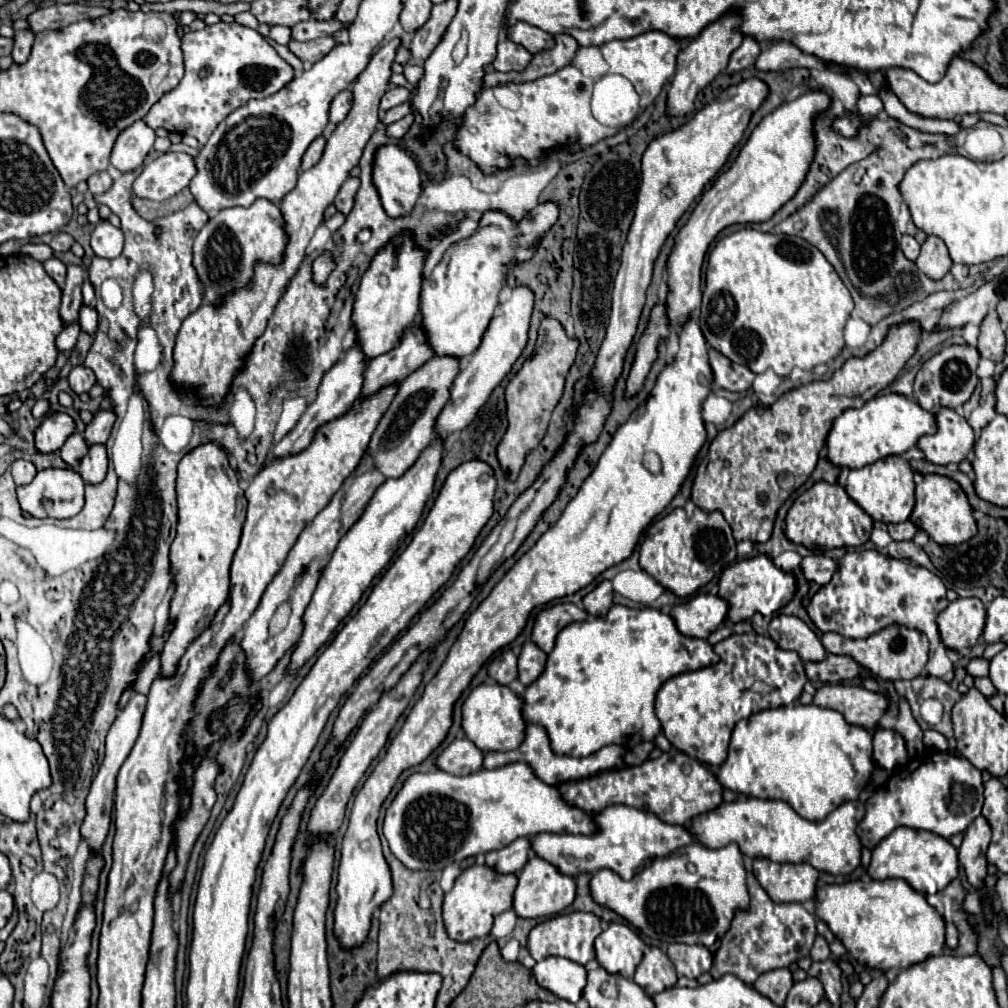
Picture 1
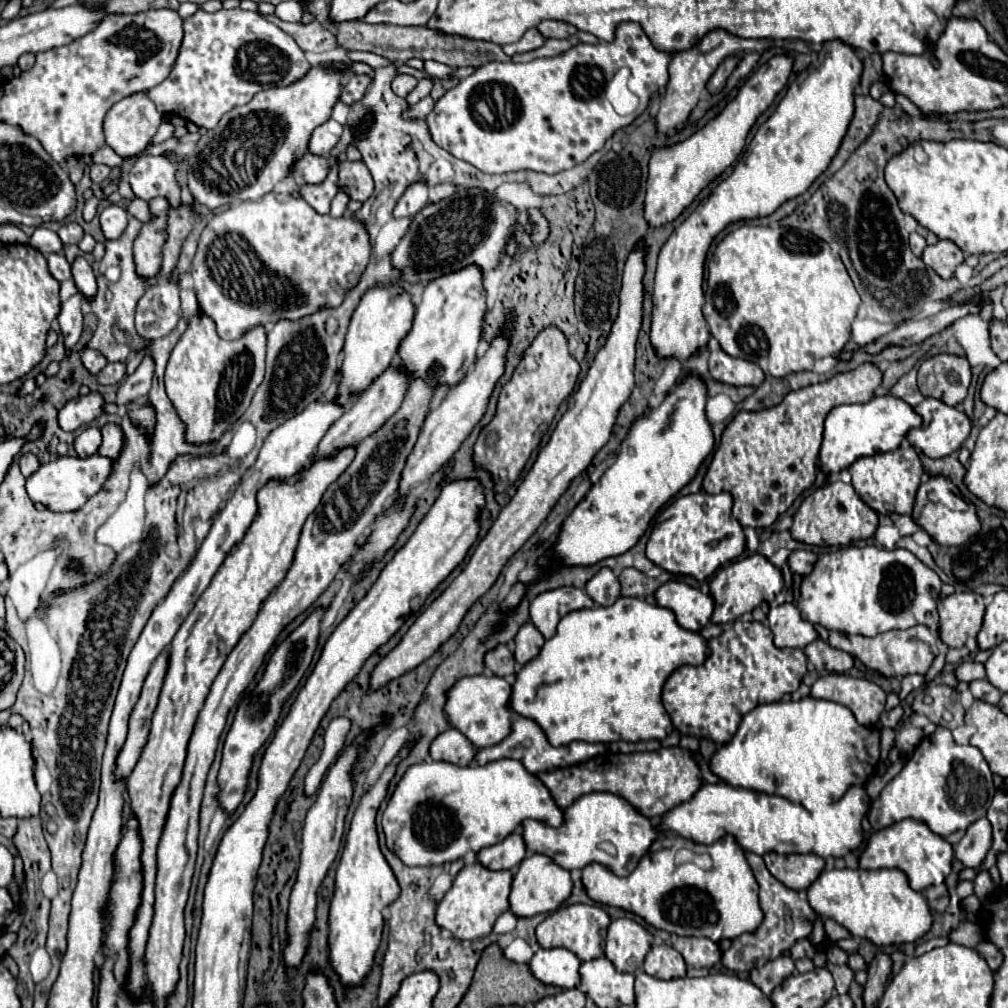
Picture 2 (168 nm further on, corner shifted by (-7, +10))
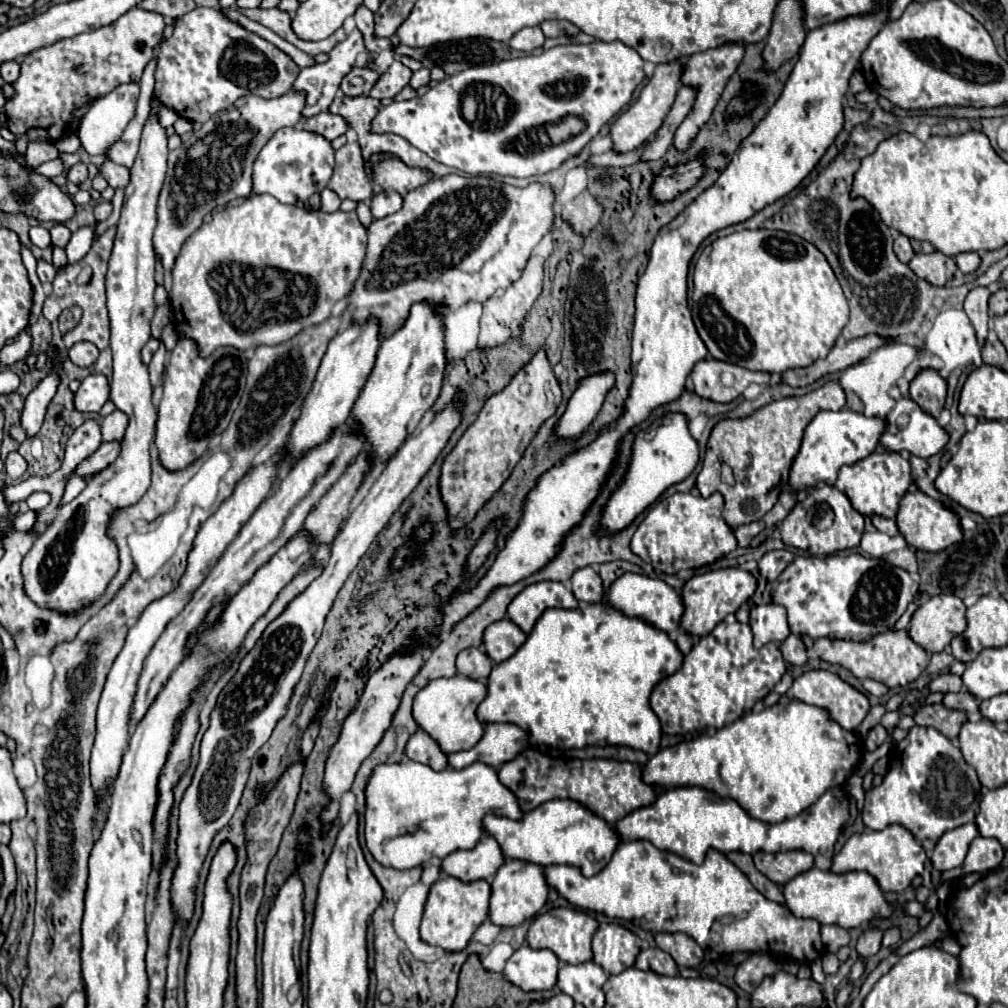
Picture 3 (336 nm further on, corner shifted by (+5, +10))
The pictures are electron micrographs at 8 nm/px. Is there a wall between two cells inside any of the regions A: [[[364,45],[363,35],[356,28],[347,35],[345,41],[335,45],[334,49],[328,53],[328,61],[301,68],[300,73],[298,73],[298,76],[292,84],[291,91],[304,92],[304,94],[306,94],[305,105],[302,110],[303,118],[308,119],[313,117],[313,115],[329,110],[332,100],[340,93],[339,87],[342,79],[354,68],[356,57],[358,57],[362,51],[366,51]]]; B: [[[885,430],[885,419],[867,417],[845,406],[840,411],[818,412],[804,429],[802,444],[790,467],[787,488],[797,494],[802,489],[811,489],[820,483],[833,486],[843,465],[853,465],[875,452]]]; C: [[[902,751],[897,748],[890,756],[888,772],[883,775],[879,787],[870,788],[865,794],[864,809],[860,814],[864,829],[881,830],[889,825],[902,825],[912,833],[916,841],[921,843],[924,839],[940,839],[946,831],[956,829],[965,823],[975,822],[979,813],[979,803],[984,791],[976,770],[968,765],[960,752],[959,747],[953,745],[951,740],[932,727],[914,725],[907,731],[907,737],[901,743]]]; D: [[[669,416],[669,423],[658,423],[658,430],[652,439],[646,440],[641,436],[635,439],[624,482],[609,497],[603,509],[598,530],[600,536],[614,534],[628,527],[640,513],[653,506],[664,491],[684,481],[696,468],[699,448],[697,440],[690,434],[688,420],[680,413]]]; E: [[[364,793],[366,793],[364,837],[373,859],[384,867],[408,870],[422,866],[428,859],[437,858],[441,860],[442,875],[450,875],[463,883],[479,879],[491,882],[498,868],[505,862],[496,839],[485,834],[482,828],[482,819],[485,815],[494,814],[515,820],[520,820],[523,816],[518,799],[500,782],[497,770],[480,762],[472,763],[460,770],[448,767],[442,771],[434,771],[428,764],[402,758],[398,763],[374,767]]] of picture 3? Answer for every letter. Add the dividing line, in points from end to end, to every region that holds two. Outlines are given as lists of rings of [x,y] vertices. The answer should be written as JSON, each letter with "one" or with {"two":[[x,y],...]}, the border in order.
{"A":"one","B":"one","C":"one","D":"one","E":{"two":[[485,834],[471,848],[454,850],[441,860]]}}

